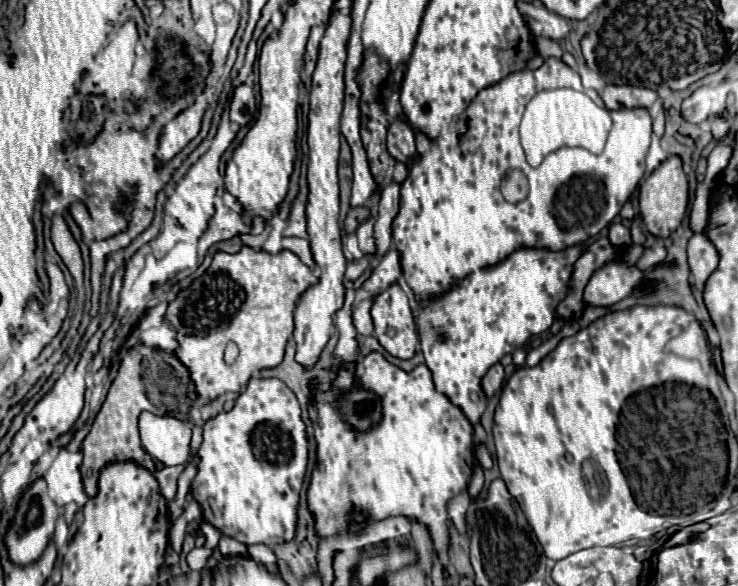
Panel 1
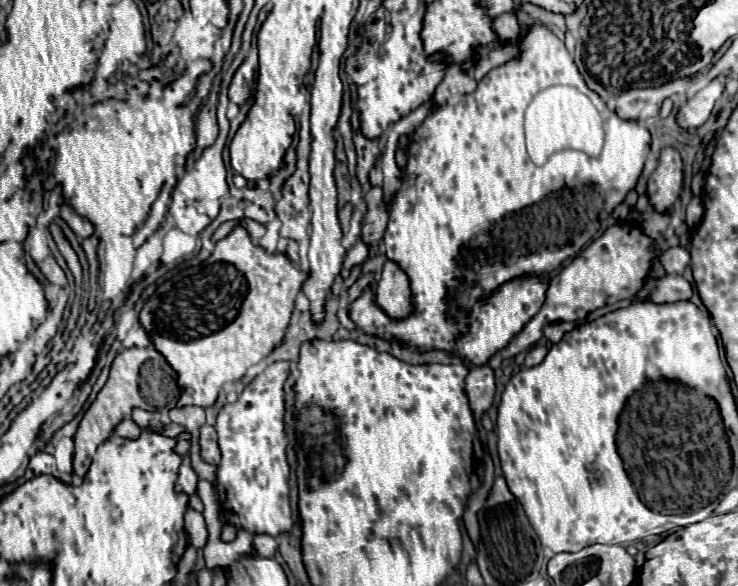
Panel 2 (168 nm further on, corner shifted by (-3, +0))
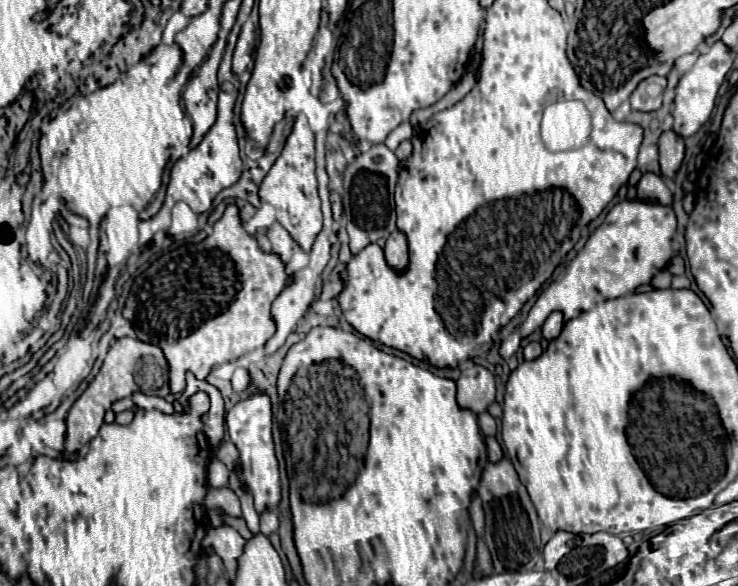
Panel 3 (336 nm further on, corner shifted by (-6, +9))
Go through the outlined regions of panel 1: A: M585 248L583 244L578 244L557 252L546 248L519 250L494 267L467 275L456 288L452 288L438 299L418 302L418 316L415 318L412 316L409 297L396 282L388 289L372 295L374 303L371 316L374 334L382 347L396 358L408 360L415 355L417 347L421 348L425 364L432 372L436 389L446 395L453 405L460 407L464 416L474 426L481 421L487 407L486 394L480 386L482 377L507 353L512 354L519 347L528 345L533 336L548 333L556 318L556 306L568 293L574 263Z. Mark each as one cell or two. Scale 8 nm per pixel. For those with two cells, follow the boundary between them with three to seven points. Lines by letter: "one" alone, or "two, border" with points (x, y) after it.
A: two, border (415, 318), (416, 332), (418, 346)

